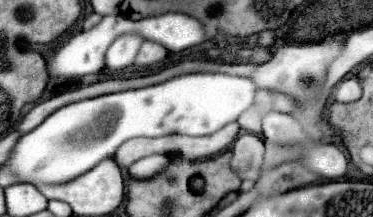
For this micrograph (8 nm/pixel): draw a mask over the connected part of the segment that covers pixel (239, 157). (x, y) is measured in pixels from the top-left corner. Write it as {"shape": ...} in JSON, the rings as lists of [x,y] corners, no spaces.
{"shape":[[[241,134],[233,144],[231,168],[239,178],[257,180],[263,162],[263,140],[255,134]]]}

